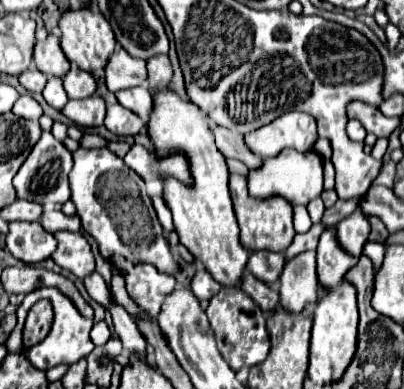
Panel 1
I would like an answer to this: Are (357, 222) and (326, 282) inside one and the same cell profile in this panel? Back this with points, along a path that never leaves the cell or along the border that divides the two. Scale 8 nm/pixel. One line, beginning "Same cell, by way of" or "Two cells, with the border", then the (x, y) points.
Two cells, with the border (335, 231), (337, 244), (340, 244), (340, 247), (346, 253), (348, 253), (349, 256), (359, 258)

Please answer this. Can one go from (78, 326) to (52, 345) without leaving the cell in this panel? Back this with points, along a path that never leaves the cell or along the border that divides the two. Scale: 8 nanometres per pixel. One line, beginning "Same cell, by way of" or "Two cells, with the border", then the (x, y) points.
Same cell, by way of (65, 336)

